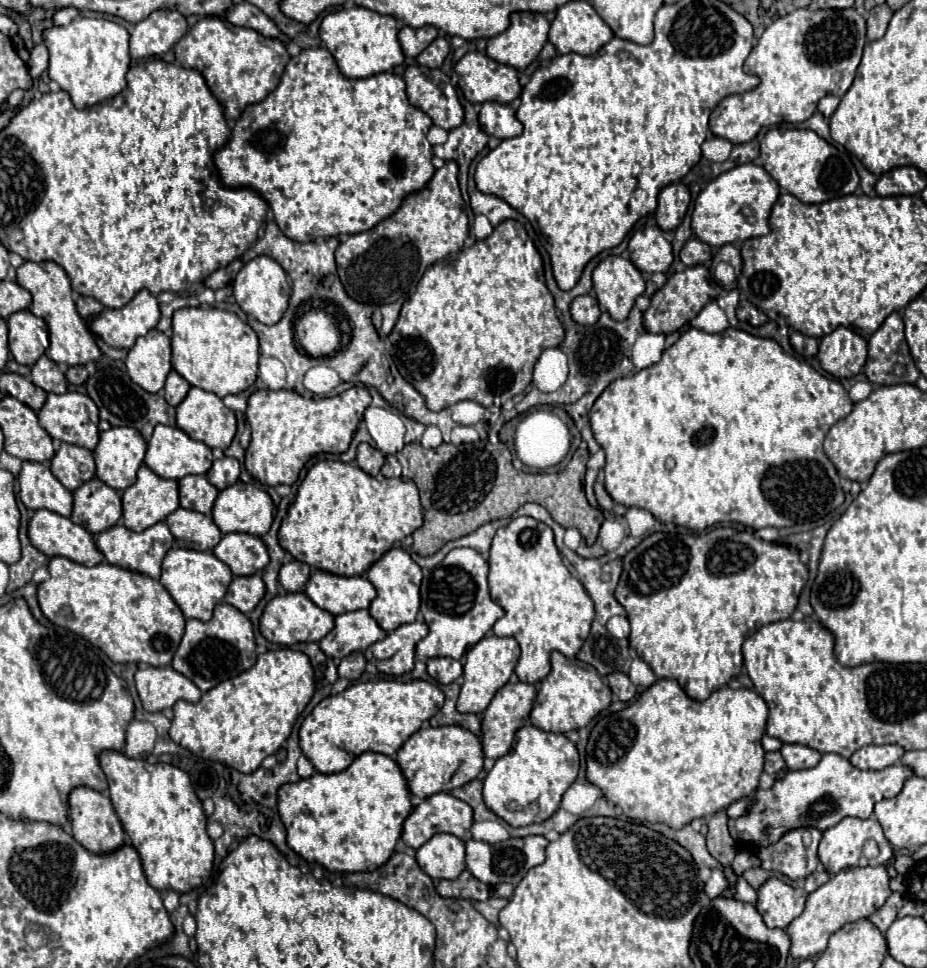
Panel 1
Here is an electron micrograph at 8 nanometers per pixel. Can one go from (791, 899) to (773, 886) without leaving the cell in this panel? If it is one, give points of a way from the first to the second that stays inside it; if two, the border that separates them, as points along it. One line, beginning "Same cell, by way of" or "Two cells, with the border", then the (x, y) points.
Same cell, by way of (789, 894)

